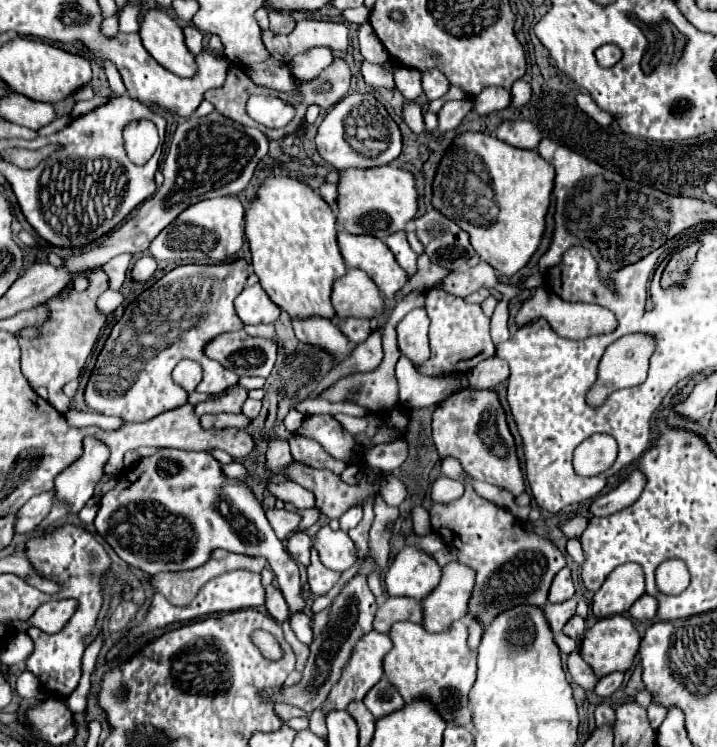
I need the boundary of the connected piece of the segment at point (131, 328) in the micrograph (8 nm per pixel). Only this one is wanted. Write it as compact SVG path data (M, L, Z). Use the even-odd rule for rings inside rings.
M246 260L184 264L148 286L128 304L124 316L112 328L86 386L86 404L100 414L118 416L126 422L146 422L166 410L184 406L188 402L188 392L172 380L172 370L182 358L196 360L204 368L204 378L196 392L218 394L234 386L238 374L206 358L204 346L212 336L224 334L222 322L212 316L216 310L232 310L232 330L244 328L234 310L234 298L242 292L248 274L250 266ZM218 290L224 290L224 298L218 296Z

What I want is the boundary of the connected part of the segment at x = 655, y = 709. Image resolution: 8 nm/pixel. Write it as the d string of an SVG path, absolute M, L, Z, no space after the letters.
M648 706L648 720L650 720L650 726L654 728L654 730L658 730L660 728L660 724L664 722L664 718L666 718L666 714L668 714L668 710L664 710L664 706Z

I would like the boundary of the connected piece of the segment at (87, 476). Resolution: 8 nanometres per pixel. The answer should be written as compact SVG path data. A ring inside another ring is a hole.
M86 436L82 444L82 456L62 470L54 484L56 498L72 504L72 512L80 512L80 508L92 498L94 486L104 476L104 466L110 456L110 448L94 436Z

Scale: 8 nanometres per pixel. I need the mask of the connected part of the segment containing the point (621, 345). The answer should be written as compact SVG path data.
M626 334L612 342L600 360L598 384L592 388L592 394L588 394L588 402L594 406L604 398L604 384L610 384L614 390L642 384L648 376L654 348L656 340L648 334Z

